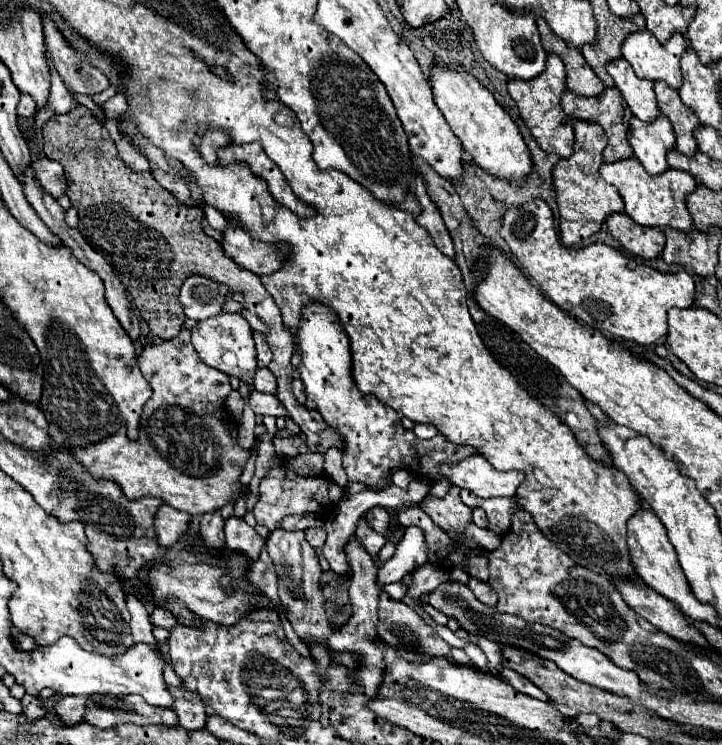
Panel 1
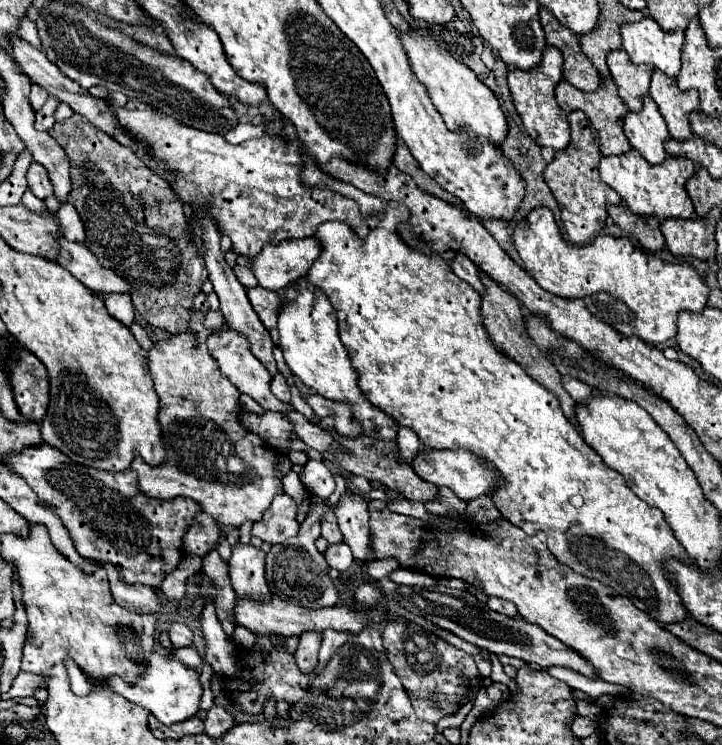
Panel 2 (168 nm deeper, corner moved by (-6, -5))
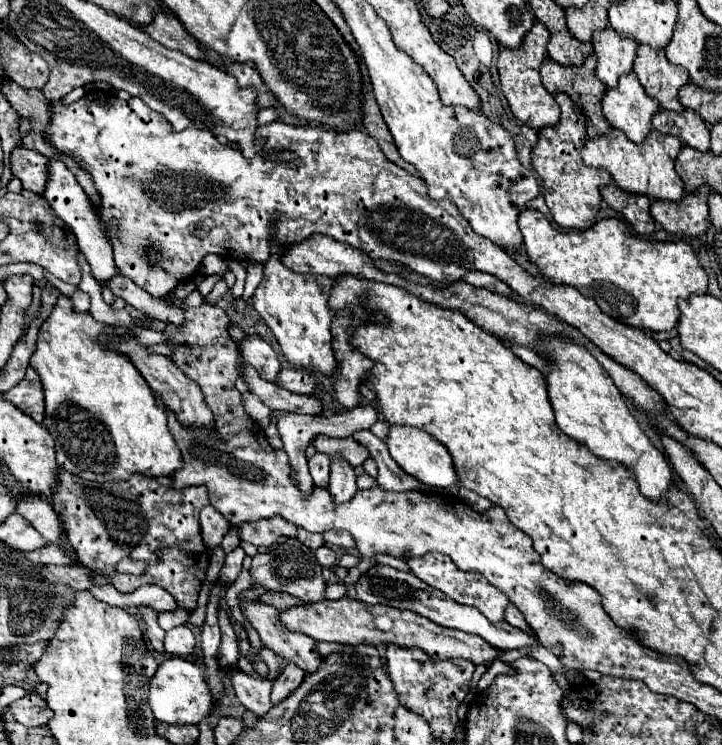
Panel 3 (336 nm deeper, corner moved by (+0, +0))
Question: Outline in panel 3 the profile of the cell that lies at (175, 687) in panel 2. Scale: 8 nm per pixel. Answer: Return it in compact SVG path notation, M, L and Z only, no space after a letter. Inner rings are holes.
M170 656L166 658L156 674L150 678L150 696L148 696L150 708L154 712L154 718L166 724L198 724L212 712L212 696L204 680L204 672L198 664Z

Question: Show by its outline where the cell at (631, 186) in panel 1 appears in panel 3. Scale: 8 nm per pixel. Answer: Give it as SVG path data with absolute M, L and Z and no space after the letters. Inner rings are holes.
M612 130L598 140L586 140L586 146L582 148L582 160L590 168L602 168L610 172L616 186L628 194L642 194L652 200L678 202L684 196L684 184L674 170L674 160L680 150L682 144L678 138L660 134L656 130L652 130L642 144L634 144L626 138L624 132Z

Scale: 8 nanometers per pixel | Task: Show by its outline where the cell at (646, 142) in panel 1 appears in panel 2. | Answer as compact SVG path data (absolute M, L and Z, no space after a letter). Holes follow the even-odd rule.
M650 95L642 97L642 109L638 113L628 111L624 117L624 133L634 149L646 157L648 163L658 165L666 159L664 143L670 137L668 127L660 111L656 109L656 103Z

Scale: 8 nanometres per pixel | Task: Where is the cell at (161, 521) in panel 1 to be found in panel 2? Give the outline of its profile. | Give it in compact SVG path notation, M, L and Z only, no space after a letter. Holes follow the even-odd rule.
M200 513L196 515L192 529L188 529L188 533L184 535L184 551L204 557L218 545L220 533L220 525L208 513Z

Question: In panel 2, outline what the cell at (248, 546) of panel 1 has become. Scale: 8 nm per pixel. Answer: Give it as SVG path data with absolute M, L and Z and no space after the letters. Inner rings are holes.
M238 543L232 549L230 565L230 581L236 595L248 597L252 601L268 601L272 597L266 579L264 579L264 557L266 553L252 545Z

